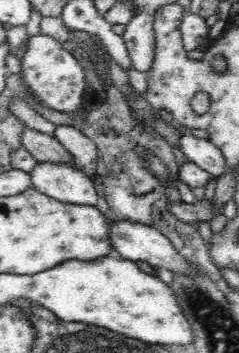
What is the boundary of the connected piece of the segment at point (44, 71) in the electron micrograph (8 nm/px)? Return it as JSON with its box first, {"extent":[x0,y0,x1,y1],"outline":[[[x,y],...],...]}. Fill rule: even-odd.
{"extent":[21,35,84,112],"outline":[[[36,35],[28,38],[21,56],[22,80],[48,108],[60,112],[72,112],[82,102],[84,92],[84,72],[78,59],[58,46],[56,38],[50,35]]]}

